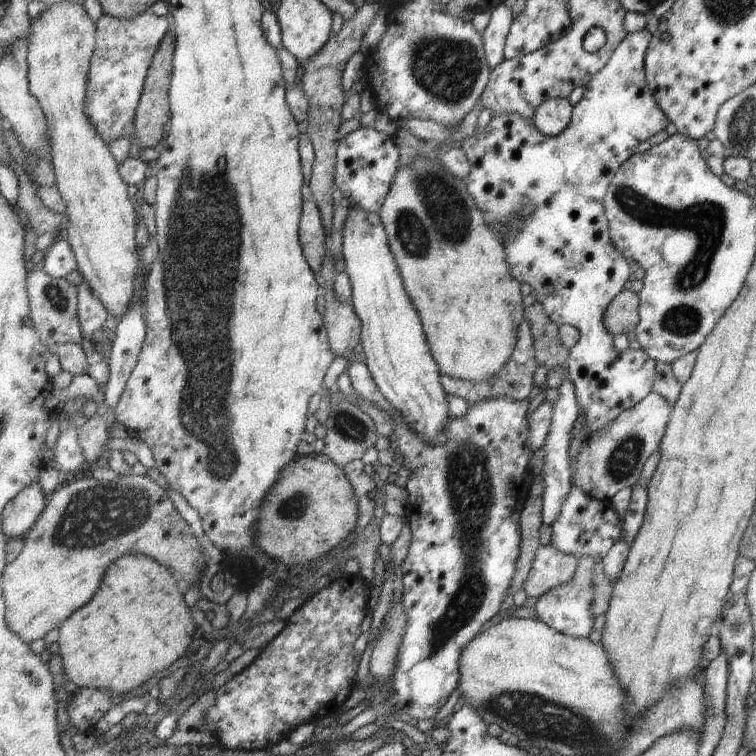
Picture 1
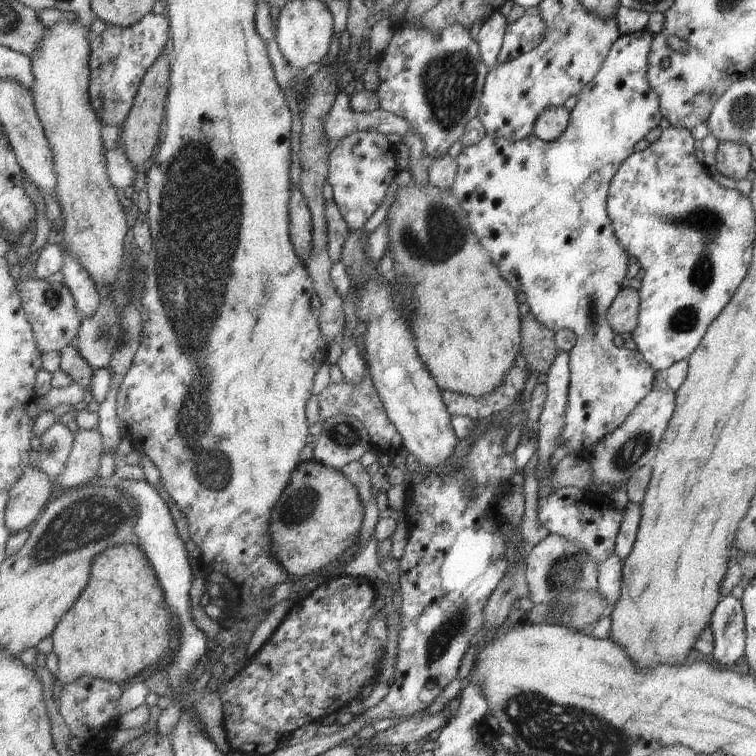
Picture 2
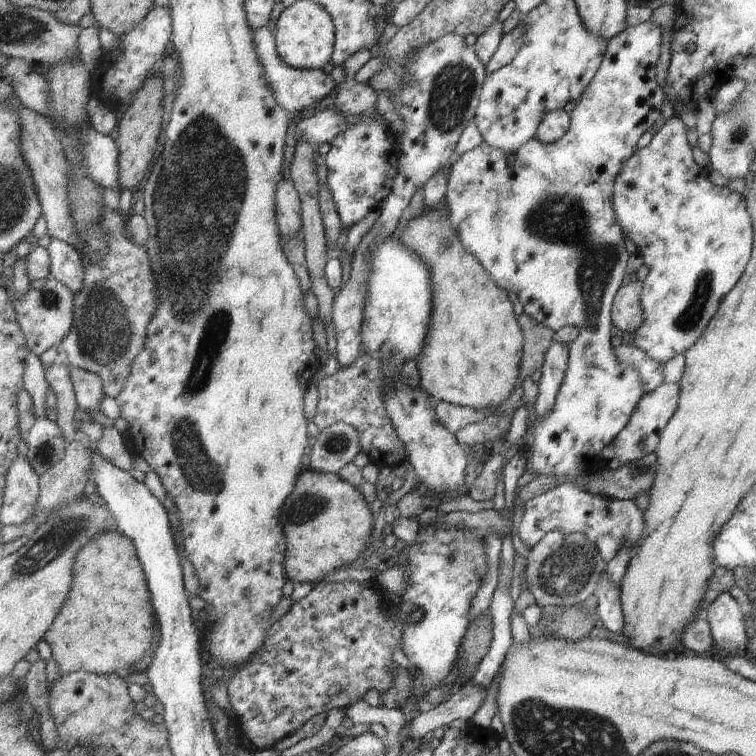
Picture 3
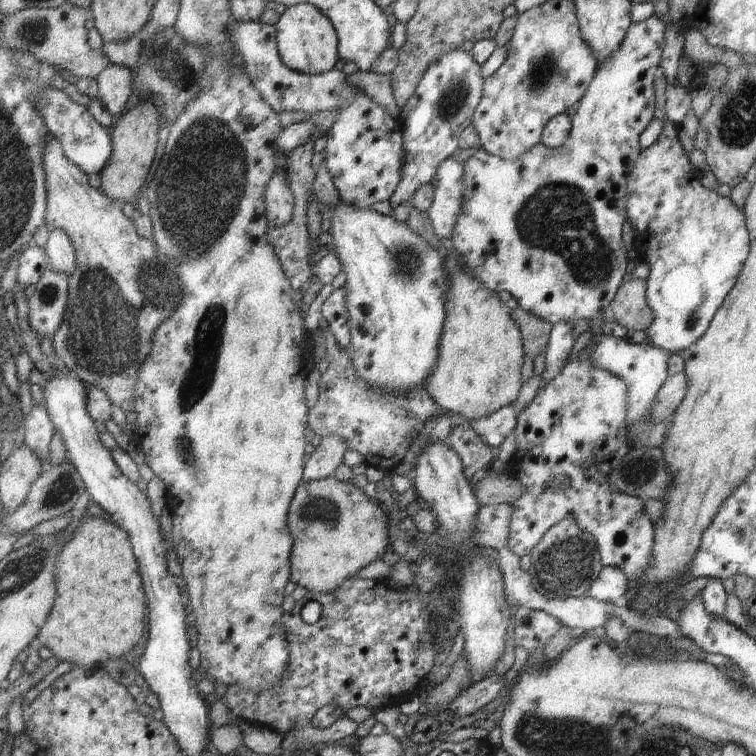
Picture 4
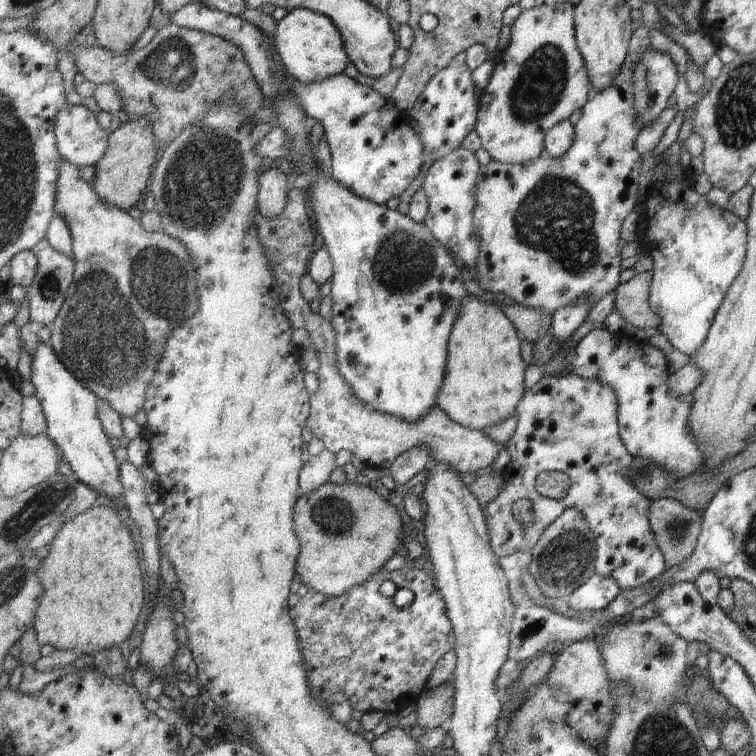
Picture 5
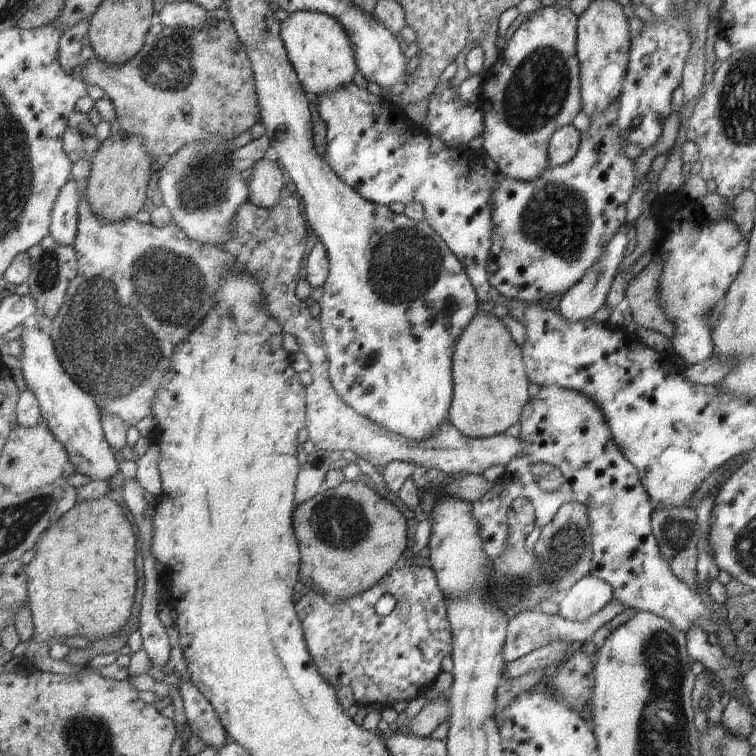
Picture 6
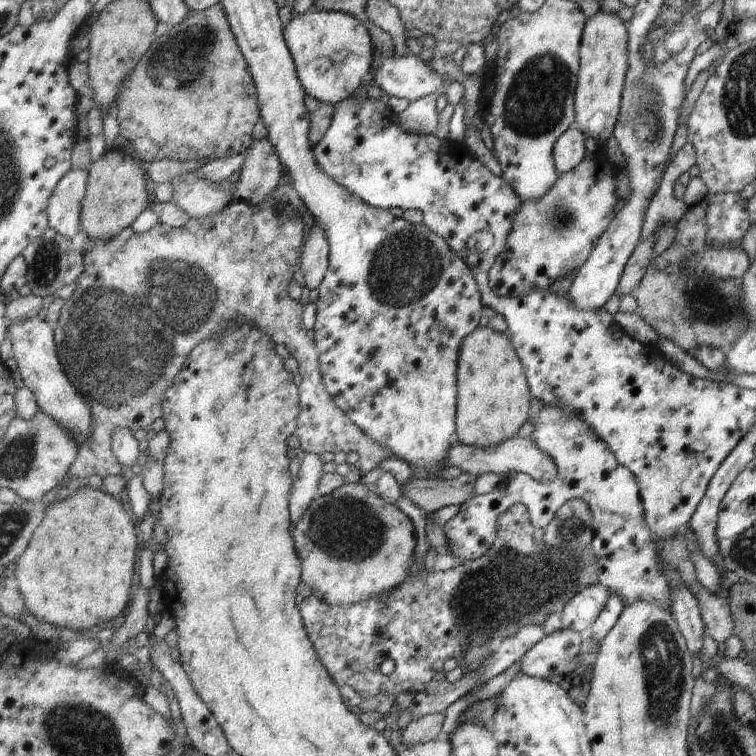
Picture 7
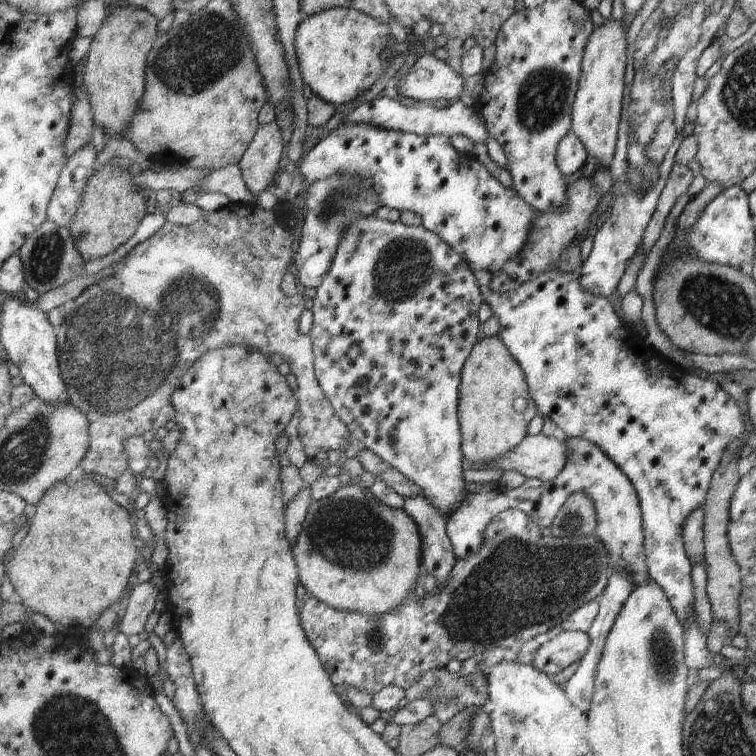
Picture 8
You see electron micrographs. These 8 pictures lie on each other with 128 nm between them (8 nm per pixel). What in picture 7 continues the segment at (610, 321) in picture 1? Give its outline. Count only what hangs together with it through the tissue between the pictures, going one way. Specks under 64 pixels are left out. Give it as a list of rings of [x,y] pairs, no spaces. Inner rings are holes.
[[[704,200],[701,203],[696,203],[694,206],[686,208],[685,213],[683,214],[683,216],[681,216],[681,219],[677,222],[674,222],[673,224],[673,227],[675,228],[676,232],[675,238],[673,238],[673,242],[671,242],[669,248],[663,250],[663,252],[661,252],[659,256],[651,260],[651,263],[648,265],[648,268],[646,269],[643,279],[639,282],[639,284],[637,284],[637,287],[635,287],[635,289],[629,294],[637,304],[637,309],[635,313],[639,317],[641,317],[641,319],[643,319],[643,321],[645,321],[645,323],[653,329],[653,331],[655,331],[655,334],[658,337],[662,337],[663,339],[669,340],[675,347],[678,347],[679,349],[683,350],[683,352],[687,353],[688,355],[692,354],[694,347],[703,346],[719,350],[721,346],[731,344],[731,342],[735,343],[736,340],[739,339],[748,330],[748,325],[750,324],[750,318],[745,315],[743,309],[740,284],[738,281],[733,279],[713,279],[712,277],[710,277],[708,273],[701,273],[700,275],[697,275],[691,269],[684,268],[684,259],[688,255],[695,255],[698,251],[701,251],[702,247],[705,244],[704,243],[705,226],[704,221],[702,220],[704,218],[705,206],[706,202]]]

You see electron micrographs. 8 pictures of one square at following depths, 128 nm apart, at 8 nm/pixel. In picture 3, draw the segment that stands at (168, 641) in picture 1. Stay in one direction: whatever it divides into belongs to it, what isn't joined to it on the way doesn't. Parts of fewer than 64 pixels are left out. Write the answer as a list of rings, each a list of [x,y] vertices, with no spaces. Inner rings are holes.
[[[118,529],[108,530],[89,542],[77,554],[77,582],[73,582],[73,594],[61,609],[44,640],[52,649],[53,659],[60,670],[60,676],[84,670],[93,674],[116,674],[121,668],[132,669],[137,664],[151,640],[155,636],[155,620],[153,620],[153,596],[149,590],[148,575],[141,566],[137,554],[136,543]]]

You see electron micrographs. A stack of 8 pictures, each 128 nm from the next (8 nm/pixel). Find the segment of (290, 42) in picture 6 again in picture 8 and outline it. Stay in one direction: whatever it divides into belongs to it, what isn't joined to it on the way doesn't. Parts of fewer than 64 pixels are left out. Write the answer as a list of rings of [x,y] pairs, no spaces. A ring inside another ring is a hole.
[[[338,7],[305,17],[298,28],[295,47],[302,78],[315,94],[335,106],[371,90],[393,64],[393,57],[385,57],[396,42],[391,27],[354,8]]]

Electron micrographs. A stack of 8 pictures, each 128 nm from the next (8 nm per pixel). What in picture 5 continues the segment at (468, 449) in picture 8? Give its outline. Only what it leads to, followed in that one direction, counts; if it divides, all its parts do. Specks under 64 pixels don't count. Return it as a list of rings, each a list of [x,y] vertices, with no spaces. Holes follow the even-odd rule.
[[[471,294],[464,299],[448,349],[448,370],[438,406],[463,427],[489,430],[515,416],[526,394],[528,365],[521,356],[522,338],[513,322],[497,308]]]

